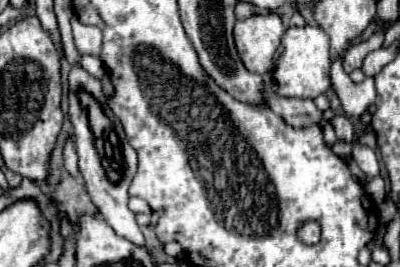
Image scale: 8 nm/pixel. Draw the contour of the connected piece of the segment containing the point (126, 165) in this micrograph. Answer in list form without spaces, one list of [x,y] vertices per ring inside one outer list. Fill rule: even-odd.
[[[81,65],[73,67],[71,73],[69,73],[69,117],[71,117],[71,123],[73,123],[73,129],[75,129],[75,147],[77,147],[77,155],[79,155],[79,171],[83,175],[83,179],[85,179],[85,185],[87,185],[87,191],[89,191],[93,203],[97,205],[97,209],[101,211],[101,215],[105,217],[105,221],[115,229],[117,235],[133,241],[135,245],[145,245],[143,243],[145,241],[143,233],[141,233],[139,225],[135,223],[135,215],[127,207],[127,201],[129,201],[127,189],[131,185],[133,173],[137,171],[137,153],[129,145],[121,123],[117,121],[117,117],[113,115],[113,111],[107,107],[107,99],[103,95],[101,81],[95,79],[95,77],[91,77],[87,71],[83,71]],[[81,91],[89,93],[97,101],[97,105],[101,107],[101,111],[107,115],[107,119],[111,121],[109,129],[105,129],[101,135],[95,135],[93,129],[91,129],[89,111],[81,103]],[[103,159],[107,159],[111,165],[115,165],[115,171],[121,175],[119,181],[111,181],[109,179],[107,169],[103,165]]]

